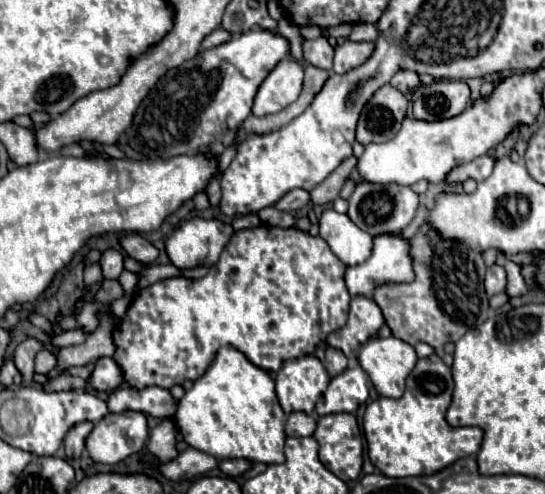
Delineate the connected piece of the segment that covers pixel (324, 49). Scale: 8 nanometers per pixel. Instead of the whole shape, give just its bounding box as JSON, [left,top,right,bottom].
[304,37,334,69]

